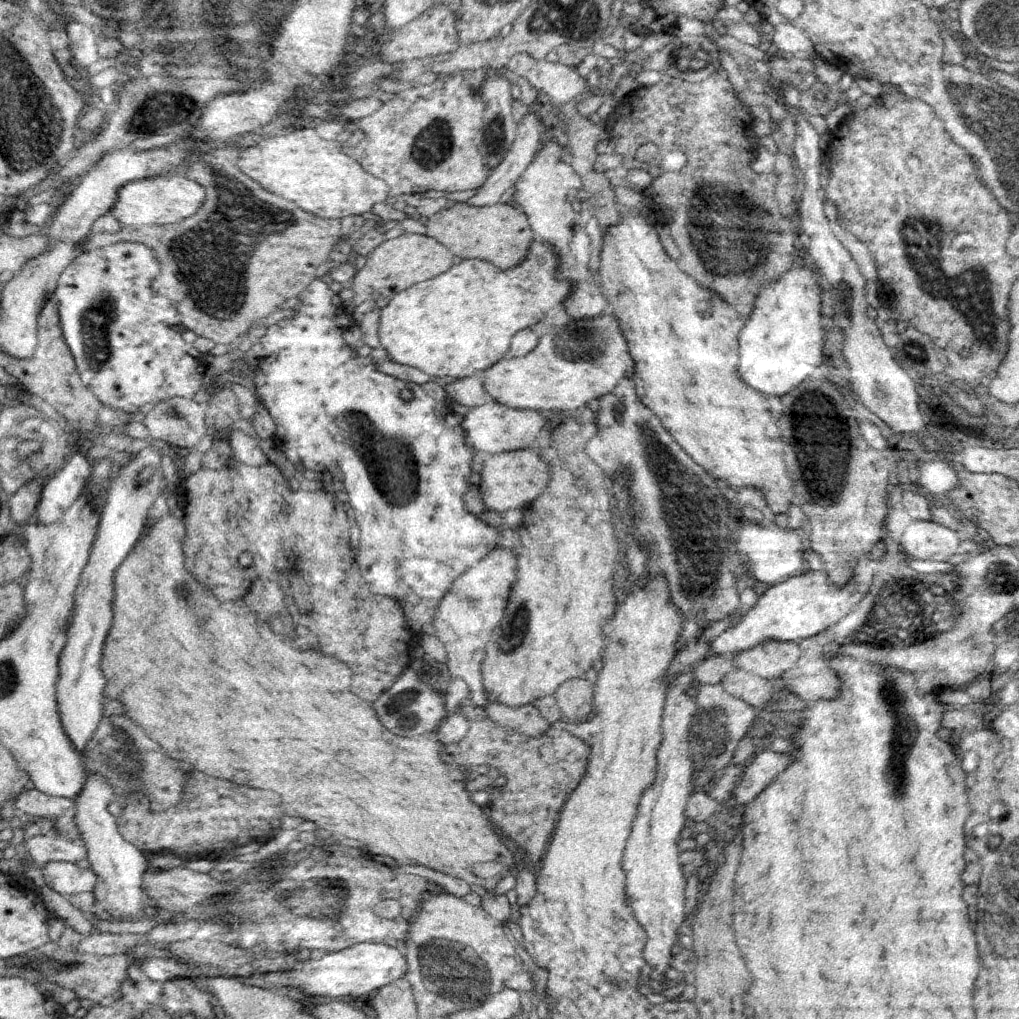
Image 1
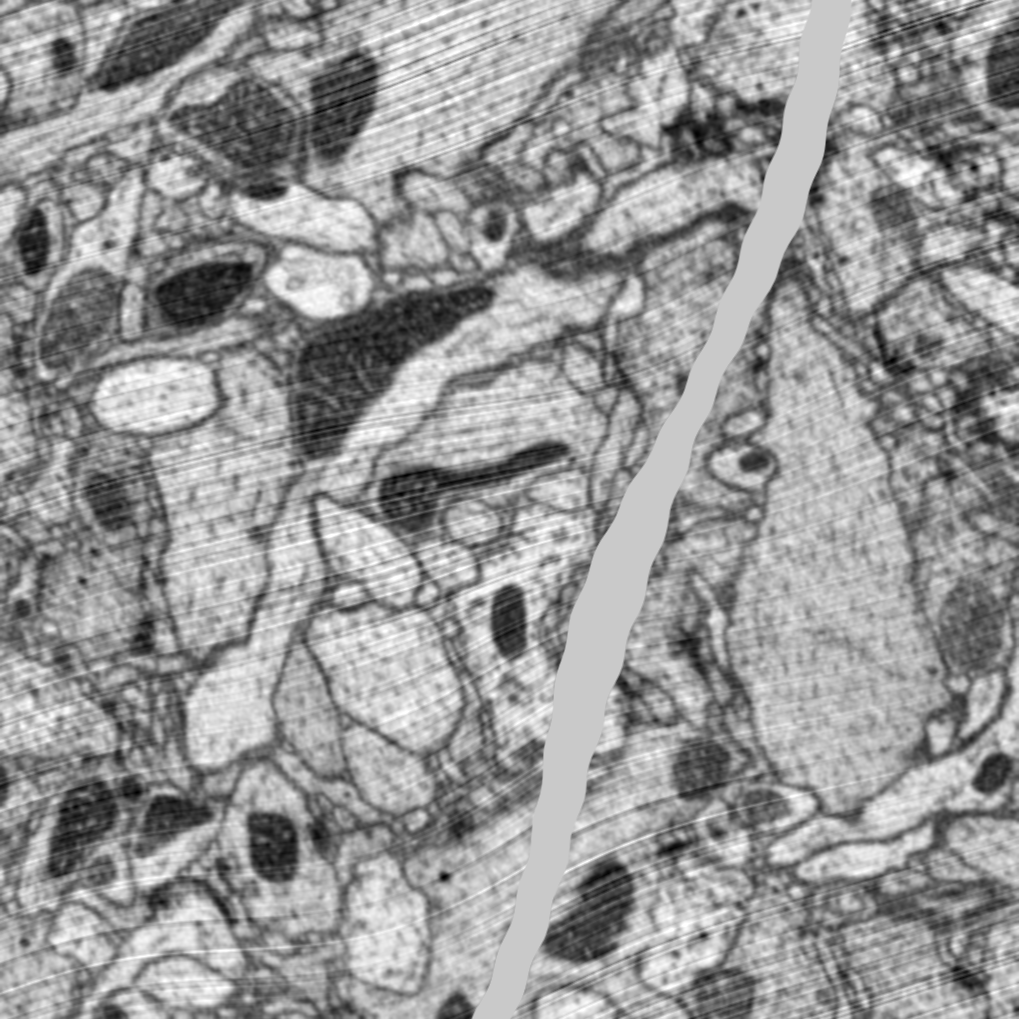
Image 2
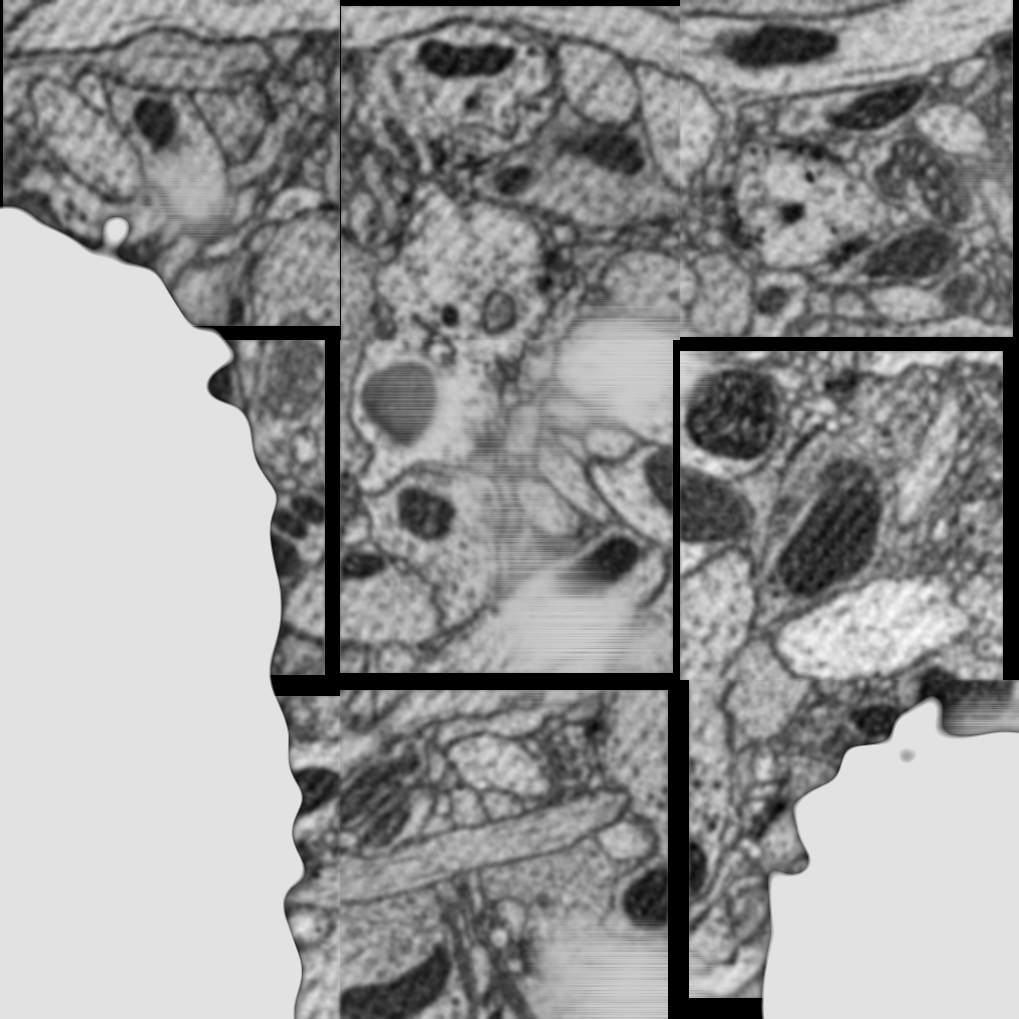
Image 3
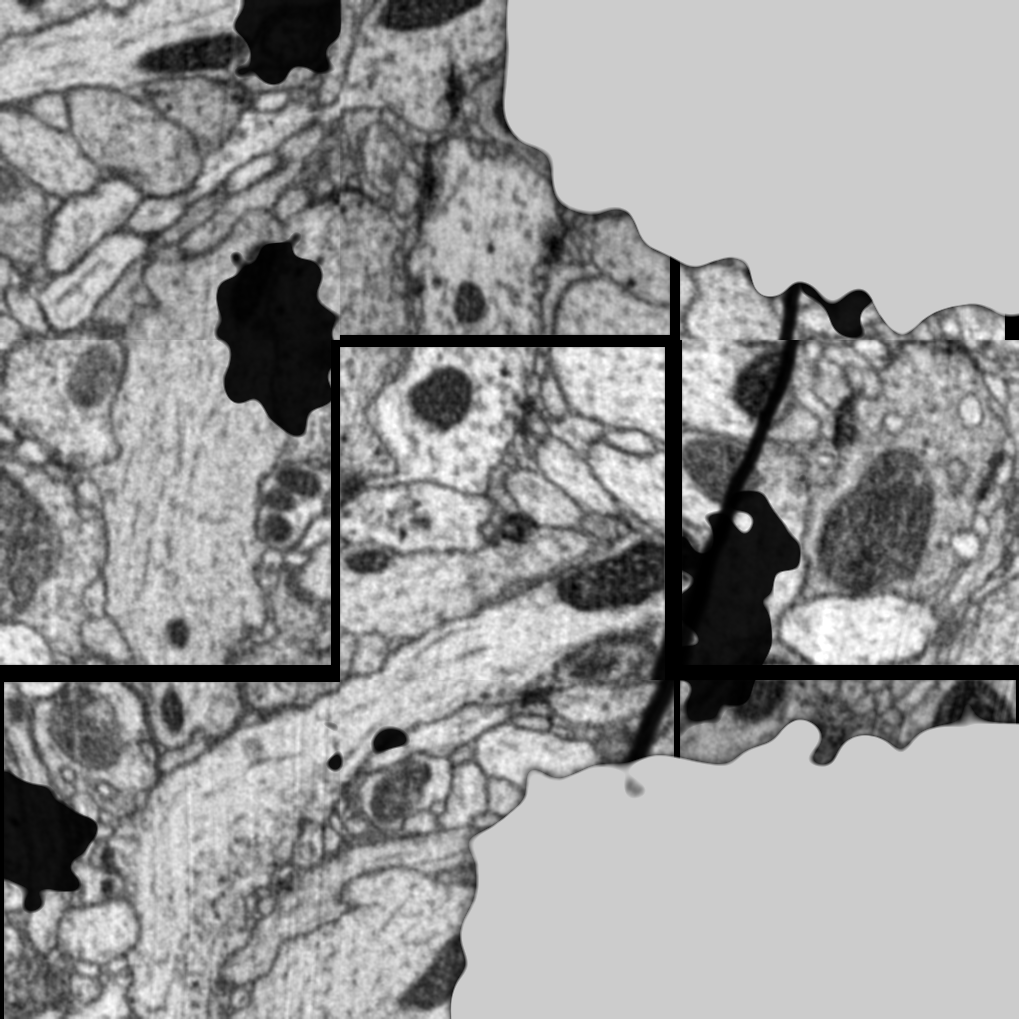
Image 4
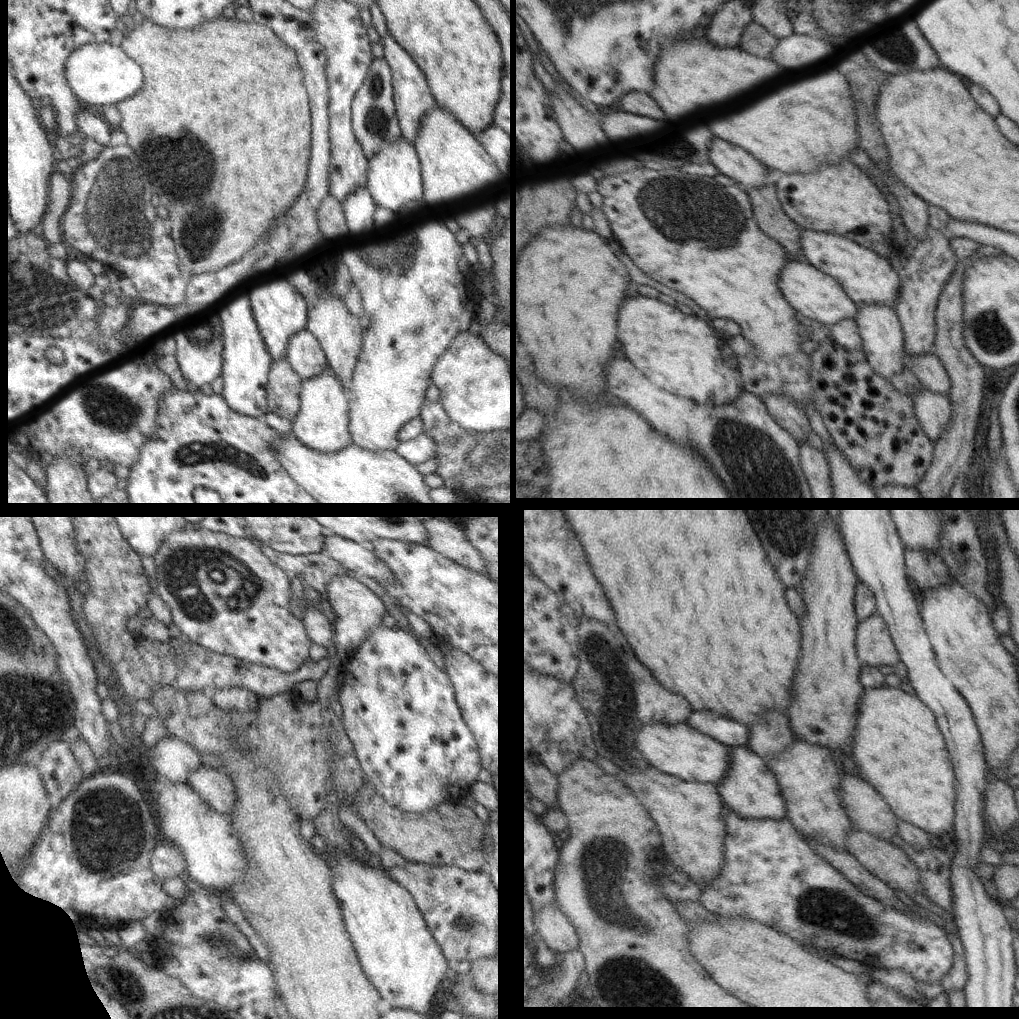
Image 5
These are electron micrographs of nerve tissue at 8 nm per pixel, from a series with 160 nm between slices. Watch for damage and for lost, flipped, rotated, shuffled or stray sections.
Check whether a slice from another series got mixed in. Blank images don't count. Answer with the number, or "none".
5

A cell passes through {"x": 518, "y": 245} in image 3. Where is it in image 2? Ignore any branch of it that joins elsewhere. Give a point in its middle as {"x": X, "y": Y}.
{"x": 500, "y": 615}

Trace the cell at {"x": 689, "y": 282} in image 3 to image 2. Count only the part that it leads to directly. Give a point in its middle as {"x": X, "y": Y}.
{"x": 384, "y": 776}

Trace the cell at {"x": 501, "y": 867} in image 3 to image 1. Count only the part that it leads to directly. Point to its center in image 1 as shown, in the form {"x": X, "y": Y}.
{"x": 904, "y": 619}

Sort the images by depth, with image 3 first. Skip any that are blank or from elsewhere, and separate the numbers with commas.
3, 4, 1, 2

